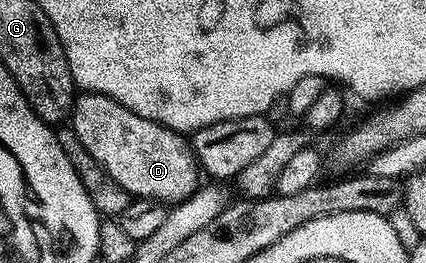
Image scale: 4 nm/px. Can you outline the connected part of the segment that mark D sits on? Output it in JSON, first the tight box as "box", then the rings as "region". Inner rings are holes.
{"box":[69,92,201,202],"region":[[[96,92],[76,95],[75,105],[71,108],[69,117],[69,127],[75,131],[81,146],[85,146],[89,155],[97,158],[97,162],[101,162],[101,166],[105,166],[105,170],[109,170],[109,174],[113,174],[115,181],[120,186],[125,186],[125,190],[133,198],[178,202],[192,196],[195,189],[200,187],[201,169],[188,137],[149,118],[141,118],[133,114],[133,110],[125,110],[125,106],[121,106],[121,102],[117,102],[111,96]]]}

